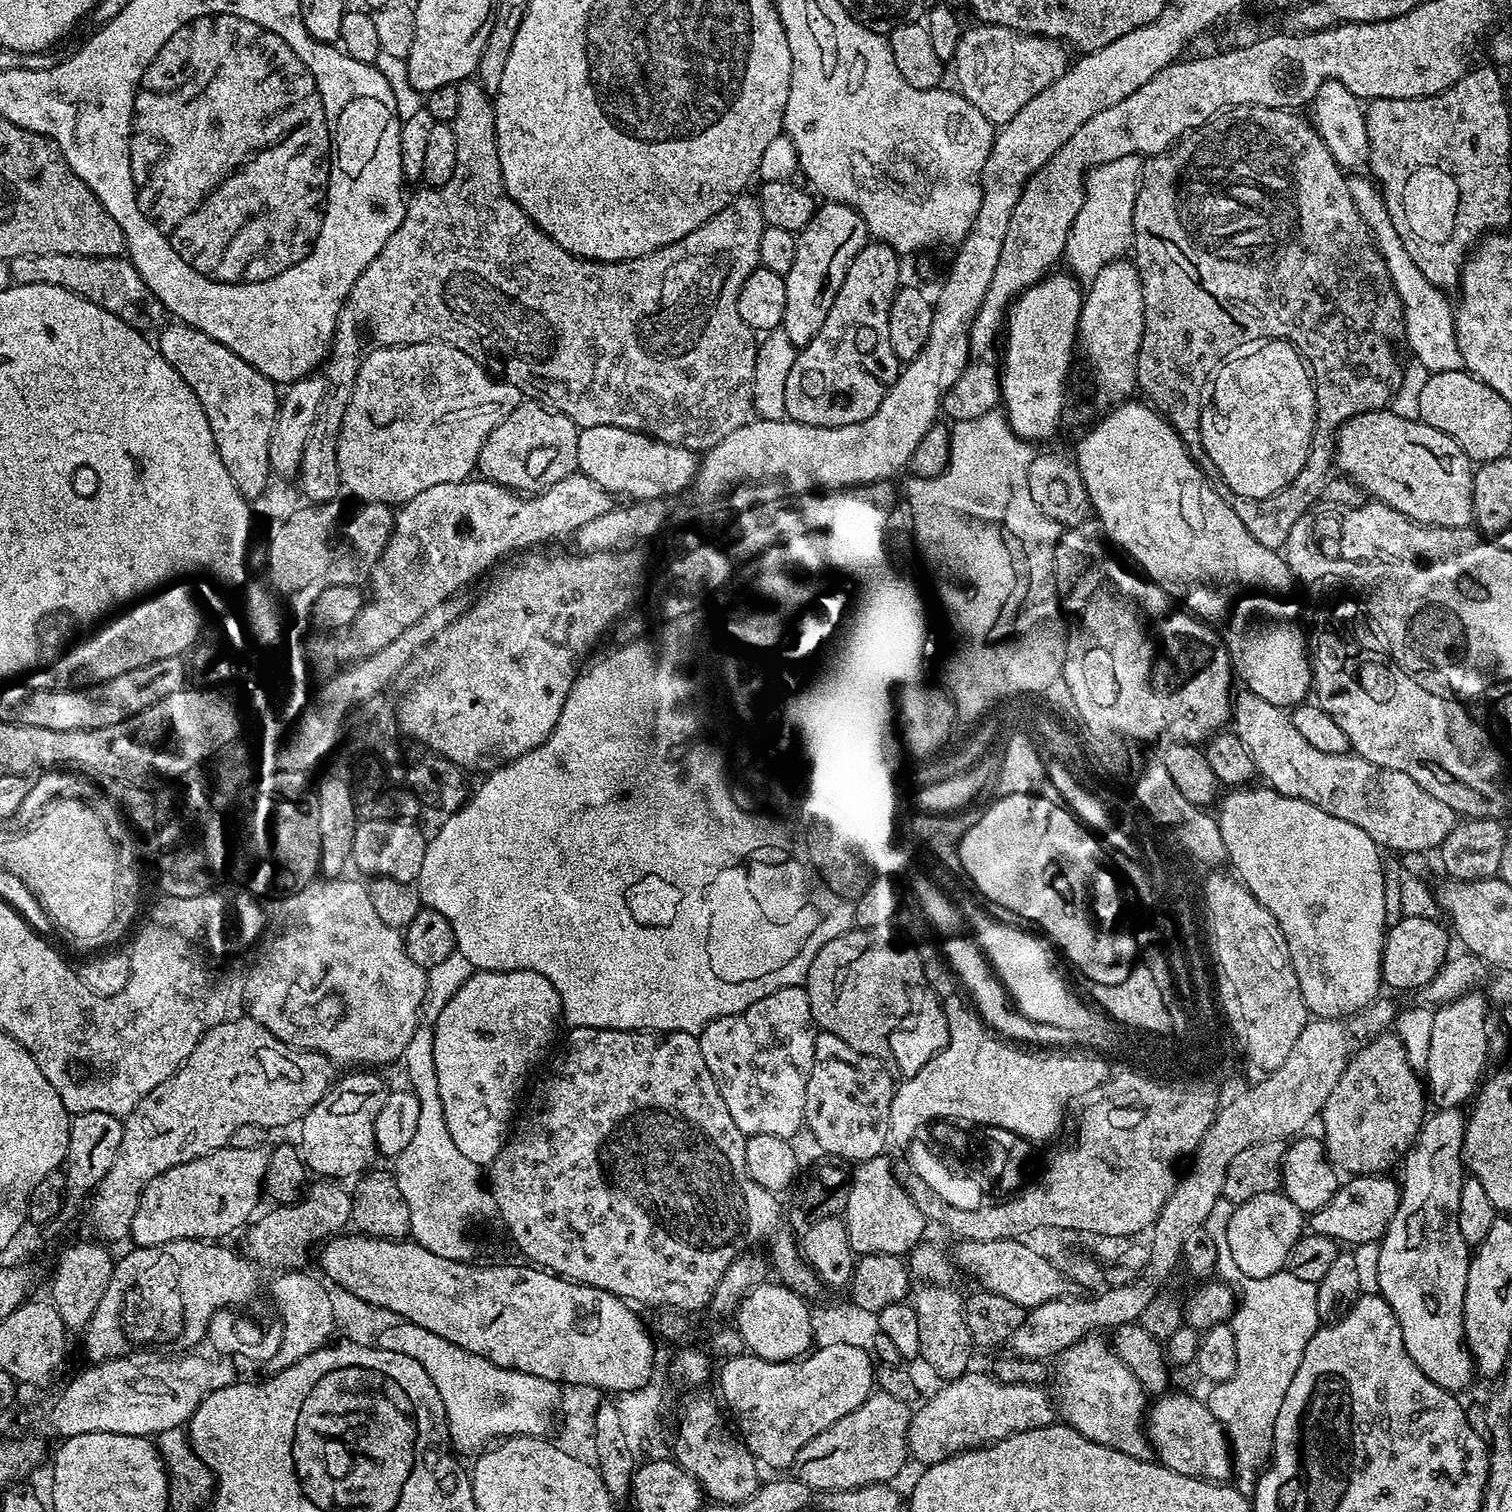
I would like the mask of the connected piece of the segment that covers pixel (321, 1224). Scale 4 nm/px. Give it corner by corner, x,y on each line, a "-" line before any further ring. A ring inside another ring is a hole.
320,1178
315,1182
317,1184
314,1185
315,1183
313,1183
311,1185
310,1191
305,1195
301,1203
295,1206
273,1207
273,1212
268,1212
265,1216
263,1214
257,1215
247,1225
248,1249
246,1249
246,1255
249,1260
260,1266
265,1264
268,1268
276,1268
275,1270
303,1269
305,1267
304,1263
308,1260
308,1255
312,1252
312,1247
314,1247
314,1252
314,1249
321,1242
327,1242
341,1235
347,1229
344,1227
349,1227
352,1224
352,1192
340,1185
343,1183
332,1178

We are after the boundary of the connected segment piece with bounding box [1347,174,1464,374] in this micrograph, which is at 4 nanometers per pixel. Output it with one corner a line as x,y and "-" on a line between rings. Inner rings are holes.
1362,174
1348,176
1347,186
1350,196
1354,200
1354,206
1362,220
1366,222
1372,237
1375,239
1376,248
1383,254
1387,272
1390,274
1391,284
1403,304
1405,343
1414,354
1413,359
1420,362
1428,372
1445,372
1446,370
1462,370
1464,362
1461,351
1458,348
1456,336
1455,315
1451,303
1447,302
1445,291
1434,286
1418,269
1406,246
1402,243
1401,235
1394,227
1390,218
1389,208
1385,204
1383,193
1379,187
-
1367,178
1367,179
1366,179

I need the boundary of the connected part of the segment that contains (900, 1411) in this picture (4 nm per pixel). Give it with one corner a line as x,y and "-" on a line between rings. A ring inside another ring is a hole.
883,1390
873,1391
872,1395
866,1398
866,1402
862,1402
862,1406
858,1410
854,1410
850,1414
846,1414
846,1418
838,1418
838,1422
834,1422
834,1426
830,1426
826,1430
822,1430
822,1434
818,1434
818,1438
810,1438
810,1442
806,1442
806,1446
802,1446
802,1450
798,1450
798,1458
794,1465
795,1479
800,1480
808,1487
809,1490
815,1490
817,1493
826,1492
845,1492
851,1488
861,1488
867,1484
887,1484
895,1481
895,1476
904,1468
904,1463
909,1463
910,1453
908,1450
908,1427
912,1421
913,1409
907,1403
898,1398
894,1398
890,1393

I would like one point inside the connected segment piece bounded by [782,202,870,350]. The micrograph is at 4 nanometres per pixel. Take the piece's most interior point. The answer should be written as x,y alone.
832,239

